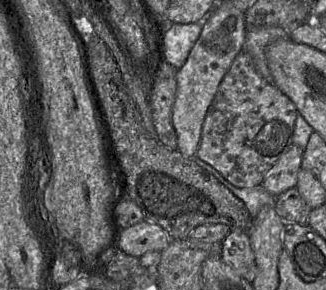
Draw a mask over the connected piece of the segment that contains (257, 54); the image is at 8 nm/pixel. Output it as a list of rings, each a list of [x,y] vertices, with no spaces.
[[[265,26],[249,29],[245,35],[243,51],[253,60],[257,73],[267,82],[273,83],[266,58],[266,47],[278,39],[290,39],[287,30],[281,27]]]

